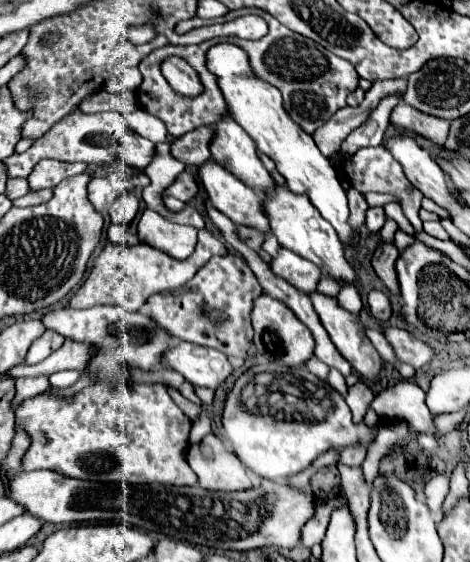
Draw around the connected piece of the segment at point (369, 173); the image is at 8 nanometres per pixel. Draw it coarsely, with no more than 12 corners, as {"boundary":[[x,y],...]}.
{"boundary":[[363,148],[343,162],[359,192],[399,198],[419,228],[423,194],[383,148]]}

